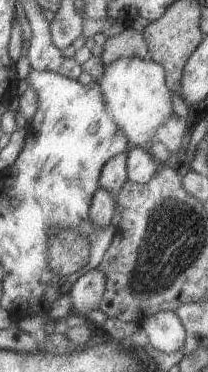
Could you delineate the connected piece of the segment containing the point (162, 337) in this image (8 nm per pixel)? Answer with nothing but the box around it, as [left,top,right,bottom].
[140,311,188,353]

